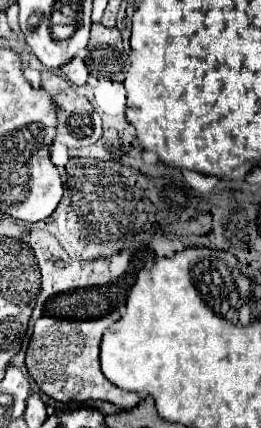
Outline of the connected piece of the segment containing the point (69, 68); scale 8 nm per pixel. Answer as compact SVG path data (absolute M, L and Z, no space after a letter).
M73 57L67 65L63 65L63 73L69 77L71 83L75 85L85 85L87 83L87 67L81 57Z

